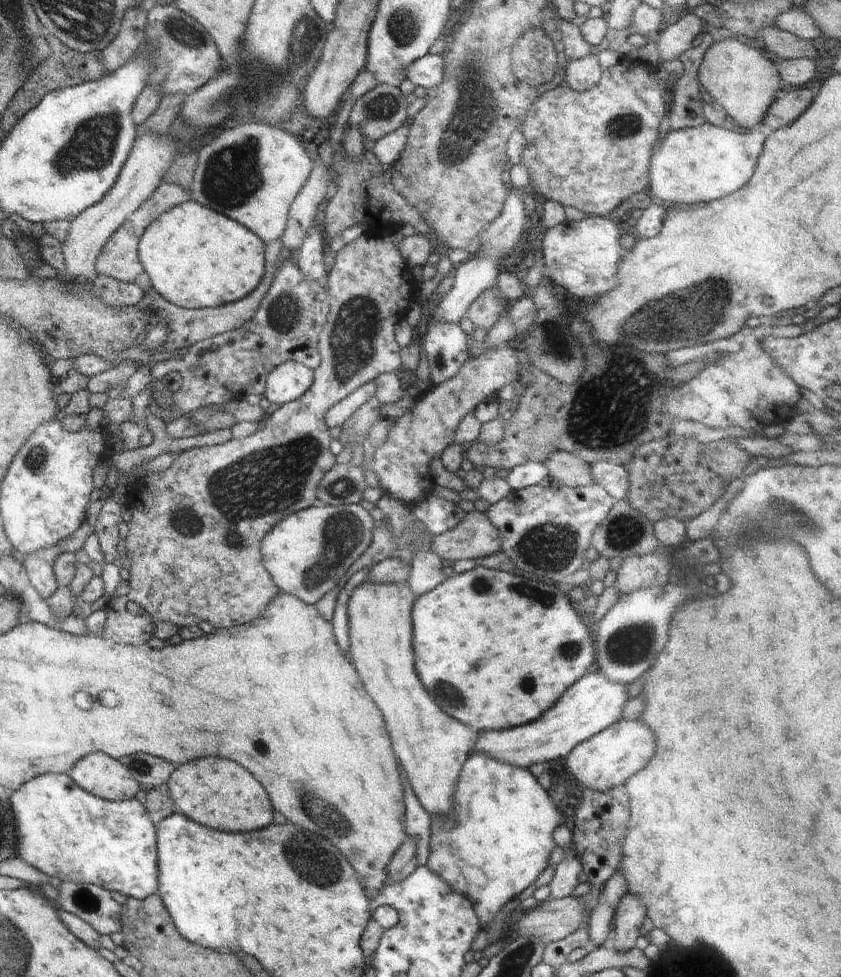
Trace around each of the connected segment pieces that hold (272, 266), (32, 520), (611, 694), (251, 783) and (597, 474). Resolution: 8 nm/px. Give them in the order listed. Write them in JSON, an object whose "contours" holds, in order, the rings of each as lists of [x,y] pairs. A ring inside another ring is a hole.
{"contours":[[[[278,238],[274,240],[274,242],[266,244],[266,250],[264,250],[266,269],[260,284],[242,300],[219,307],[208,307],[205,309],[187,309],[179,307],[164,300],[154,289],[145,288],[144,293],[150,296],[149,304],[152,306],[152,309],[156,310],[157,324],[168,324],[168,336],[166,336],[166,342],[163,344],[164,348],[172,353],[182,353],[198,341],[203,341],[210,337],[238,329],[244,322],[250,320],[250,317],[254,316],[254,312],[258,310],[260,302],[264,300],[264,296],[266,296],[266,293],[270,288],[275,272],[277,271],[276,263],[281,254],[282,238]]],[[[60,420],[46,422],[26,440],[26,448],[18,452],[18,460],[14,460],[14,468],[10,468],[10,476],[6,476],[6,484],[2,484],[2,520],[6,520],[6,532],[10,532],[10,540],[14,540],[14,548],[22,554],[36,552],[40,548],[55,546],[60,540],[67,538],[84,522],[84,514],[90,498],[92,469],[100,460],[110,461],[115,454],[114,444],[110,440],[107,426],[105,430],[88,430],[81,428],[75,433],[64,430]]],[[[598,667],[590,668],[538,720],[502,732],[482,732],[470,754],[486,754],[498,762],[524,770],[529,770],[532,764],[549,762],[555,765],[560,758],[567,757],[577,744],[622,719],[622,710],[628,700],[626,684],[614,684],[600,674]]],[[[204,758],[186,762],[172,772],[166,785],[176,811],[198,824],[224,832],[254,832],[272,824],[272,804],[264,788],[250,772],[230,760]]],[[[598,461],[590,464],[592,480],[602,486],[616,501],[624,499],[628,492],[629,476],[625,462],[622,461]]]]}

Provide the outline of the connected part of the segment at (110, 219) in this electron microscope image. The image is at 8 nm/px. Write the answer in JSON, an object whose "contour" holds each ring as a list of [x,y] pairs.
{"contour":[[[154,132],[140,134],[135,139],[134,152],[130,152],[130,164],[122,169],[122,180],[114,183],[114,192],[102,199],[102,204],[94,204],[81,212],[76,219],[70,221],[70,230],[66,234],[64,244],[61,244],[62,256],[64,256],[64,272],[52,277],[57,277],[62,282],[80,283],[83,281],[92,282],[97,275],[97,256],[100,254],[106,241],[126,222],[126,219],[137,211],[138,208],[150,199],[156,188],[163,180],[162,177],[173,160],[177,157],[176,145],[173,139],[168,136],[159,137]]]}

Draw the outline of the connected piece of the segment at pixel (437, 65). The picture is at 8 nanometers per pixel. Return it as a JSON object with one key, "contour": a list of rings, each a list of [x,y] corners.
{"contour":[[[427,53],[406,68],[406,79],[414,86],[422,86],[430,91],[434,86],[442,82],[444,76],[442,54]]]}

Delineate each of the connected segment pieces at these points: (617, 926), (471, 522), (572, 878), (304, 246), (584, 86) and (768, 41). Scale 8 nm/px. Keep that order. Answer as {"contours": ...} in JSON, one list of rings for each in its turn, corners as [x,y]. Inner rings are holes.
{"contours":[[[[626,893],[614,913],[614,942],[610,945],[616,952],[630,952],[636,939],[643,933],[642,924],[646,920],[646,906],[638,896]]],[[[470,511],[460,520],[460,524],[430,539],[432,554],[441,560],[484,558],[503,548],[498,528],[488,520],[484,512]]],[[[574,842],[563,848],[564,859],[555,866],[552,881],[549,883],[551,895],[549,900],[570,897],[572,890],[579,884],[580,872],[582,872],[579,858],[580,850],[576,849]]],[[[313,225],[304,242],[296,250],[296,266],[302,270],[306,278],[325,283],[328,273],[324,264],[325,235],[320,232],[317,225]]],[[[592,53],[580,60],[568,60],[568,66],[563,71],[564,83],[580,92],[590,90],[601,79],[602,68],[597,55]]],[[[766,26],[760,30],[758,39],[764,43],[765,48],[770,52],[774,52],[776,56],[783,59],[815,59],[818,51],[812,42],[796,38],[794,34],[790,34],[787,30],[780,30],[773,26]]]]}

